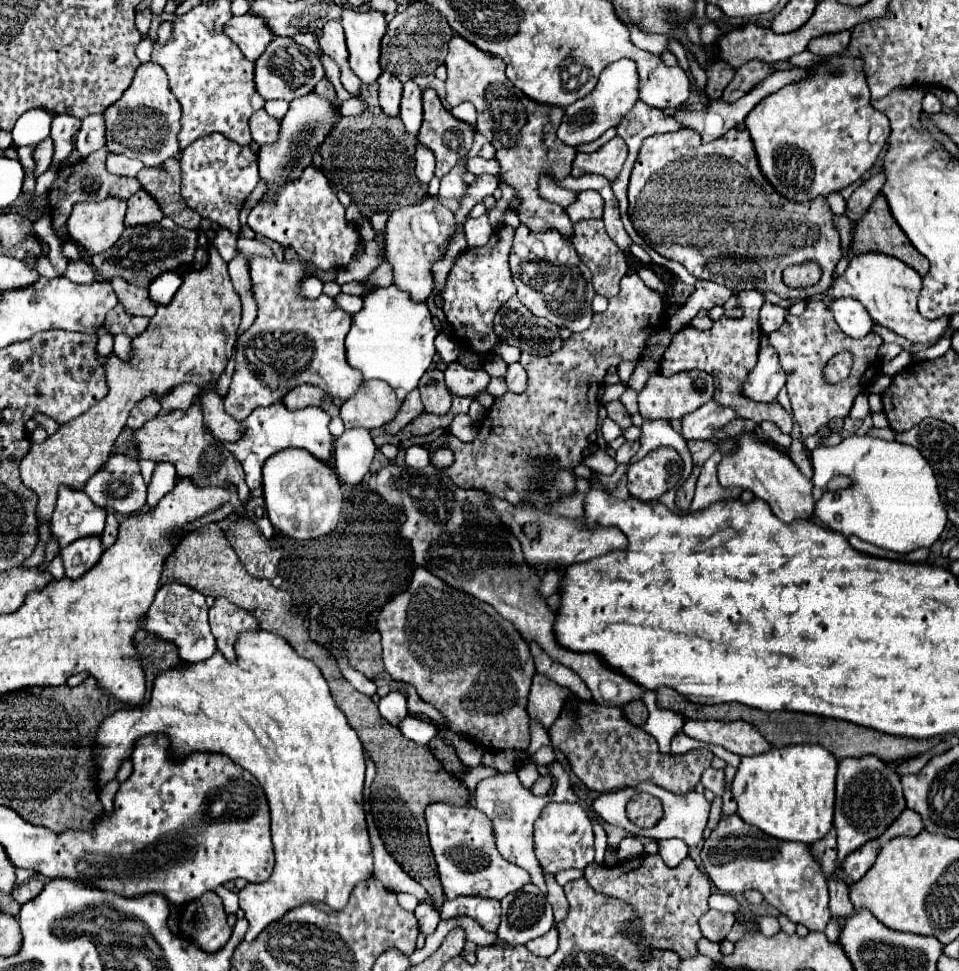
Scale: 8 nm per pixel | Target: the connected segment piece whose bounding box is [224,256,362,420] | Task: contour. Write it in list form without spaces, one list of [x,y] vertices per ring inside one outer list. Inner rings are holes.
[[[274,256],[250,258],[258,318],[238,338],[236,372],[224,396],[224,408],[236,420],[244,420],[258,406],[280,400],[298,384],[316,384],[330,398],[342,402],[356,394],[362,384],[362,374],[348,364],[344,352],[344,336],[348,334],[352,316],[340,310],[326,294],[302,302],[298,298],[298,280],[306,274],[300,262],[278,262]]]

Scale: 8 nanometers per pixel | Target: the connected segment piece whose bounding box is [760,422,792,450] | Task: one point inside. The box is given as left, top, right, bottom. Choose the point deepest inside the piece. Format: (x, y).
(770, 429)

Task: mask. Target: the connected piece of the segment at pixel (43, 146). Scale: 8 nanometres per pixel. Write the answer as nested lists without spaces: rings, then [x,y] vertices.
[[[48,136],[34,150],[34,160],[36,160],[36,166],[38,166],[36,174],[46,172],[50,168],[50,164],[52,164],[52,158],[54,158],[54,144],[52,144],[52,138]]]

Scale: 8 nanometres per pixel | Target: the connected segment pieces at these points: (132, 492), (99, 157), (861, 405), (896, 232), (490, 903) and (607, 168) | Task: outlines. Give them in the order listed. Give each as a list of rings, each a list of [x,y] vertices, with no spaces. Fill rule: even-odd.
[[[114,454],[100,472],[92,474],[82,490],[94,504],[120,514],[140,512],[146,502],[146,484],[140,476],[140,466],[122,454]]]
[[[102,148],[94,154],[90,154],[88,158],[80,160],[78,164],[74,166],[66,166],[66,168],[60,168],[58,172],[58,178],[54,180],[52,188],[50,188],[50,206],[52,206],[52,228],[58,230],[60,226],[66,224],[74,204],[78,202],[88,202],[88,200],[104,200],[106,196],[118,196],[118,198],[124,198],[128,200],[134,192],[138,192],[142,186],[136,178],[126,178],[126,176],[114,176],[106,170],[106,154],[108,150]]]
[[[862,392],[862,394],[858,394],[856,396],[856,400],[854,400],[854,406],[852,406],[852,410],[850,410],[850,416],[852,418],[866,418],[870,414],[870,406],[868,406],[868,394],[866,392]]]
[[[876,194],[876,198],[872,200],[870,208],[866,210],[866,214],[854,224],[854,238],[852,238],[852,252],[854,254],[862,254],[862,252],[884,252],[890,256],[896,256],[900,260],[904,260],[906,264],[910,264],[912,268],[916,268],[920,272],[920,276],[928,274],[928,260],[912,246],[912,242],[908,240],[908,236],[900,230],[900,226],[896,224],[894,216],[890,214],[888,202],[884,198],[884,194]]]
[[[458,896],[456,900],[444,902],[440,916],[442,920],[448,920],[452,916],[470,916],[486,932],[496,934],[500,924],[500,902],[492,898],[480,898],[480,896]]]
[[[614,136],[610,142],[606,142],[600,150],[592,154],[576,154],[572,176],[582,174],[602,174],[608,180],[616,180],[624,162],[628,158],[628,146],[620,136]]]

